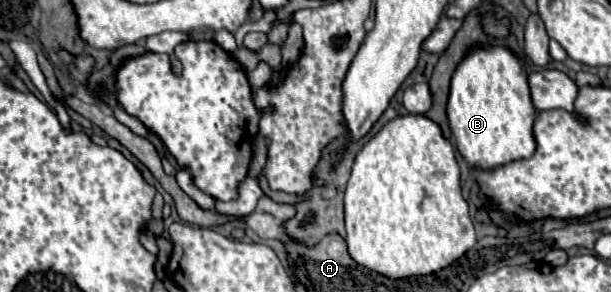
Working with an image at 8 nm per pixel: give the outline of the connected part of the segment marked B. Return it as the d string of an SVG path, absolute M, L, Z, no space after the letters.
M477 46L467 52L451 78L447 116L457 150L471 168L481 172L489 172L513 160L531 158L537 148L533 136L537 110L529 96L527 74L505 46Z

